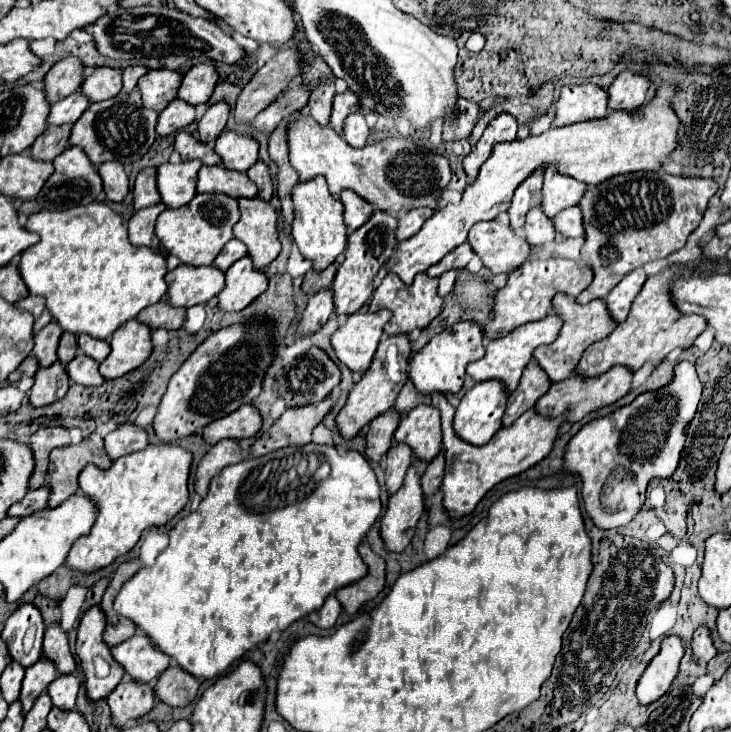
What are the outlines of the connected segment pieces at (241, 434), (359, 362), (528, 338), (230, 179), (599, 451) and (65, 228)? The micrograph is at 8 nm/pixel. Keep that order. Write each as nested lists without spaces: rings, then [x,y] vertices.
[[[254,404],[240,406],[236,412],[208,424],[202,430],[202,436],[206,438],[208,444],[216,444],[222,438],[252,438],[260,432],[262,428],[262,416]]]
[[[390,310],[350,314],[348,320],[332,336],[332,346],[338,360],[352,372],[368,370],[384,332],[384,324],[390,318]]]
[[[550,312],[544,320],[540,322],[528,322],[528,324],[522,324],[520,328],[516,328],[514,332],[502,336],[502,338],[496,338],[496,340],[490,340],[490,344],[486,346],[486,354],[484,358],[468,364],[468,374],[476,380],[476,382],[482,382],[482,380],[492,380],[492,378],[498,378],[498,380],[504,380],[506,388],[512,392],[516,388],[516,384],[520,382],[520,376],[526,368],[526,364],[530,362],[534,350],[540,346],[540,344],[552,344],[552,340],[556,340],[560,328],[562,328],[564,320],[562,316],[558,316],[556,312]]]
[[[202,166],[198,172],[198,192],[216,192],[230,198],[254,198],[256,186],[244,172],[228,172],[222,166]]]
[[[678,362],[674,378],[652,392],[642,392],[634,402],[596,418],[566,446],[566,472],[582,476],[582,496],[592,522],[604,530],[628,524],[644,504],[644,492],[652,478],[670,478],[680,462],[686,428],[692,422],[702,396],[692,362]]]
[[[102,202],[76,206],[68,210],[42,210],[28,216],[24,226],[28,232],[40,236],[40,242],[20,254],[20,276],[32,296],[46,300],[46,310],[64,332],[88,334],[98,340],[112,336],[124,322],[136,318],[140,310],[156,304],[166,294],[166,260],[160,252],[146,246],[132,246],[128,242],[126,224],[122,216],[112,212]]]

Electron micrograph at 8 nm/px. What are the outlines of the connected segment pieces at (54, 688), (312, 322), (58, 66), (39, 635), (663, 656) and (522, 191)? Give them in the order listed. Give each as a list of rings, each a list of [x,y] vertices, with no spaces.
[[[60,674],[54,682],[50,682],[48,694],[54,706],[64,710],[74,710],[78,688],[80,688],[78,674]]]
[[[332,286],[322,288],[308,300],[308,308],[304,310],[302,320],[300,320],[300,334],[314,334],[326,324],[326,320],[330,318],[334,310],[332,300],[334,300]]]
[[[64,58],[60,62],[56,62],[50,72],[44,76],[44,94],[46,94],[46,100],[50,104],[74,94],[84,76],[84,66],[80,64],[78,58]]]
[[[20,604],[6,620],[4,628],[12,628],[8,636],[8,650],[12,660],[24,668],[32,666],[42,656],[42,640],[46,624],[34,604]]]
[[[666,636],[660,644],[660,652],[650,660],[648,668],[636,684],[636,696],[640,704],[656,702],[672,684],[678,674],[678,664],[684,656],[678,636]]]
[[[538,168],[532,172],[532,176],[528,176],[520,188],[516,188],[514,198],[512,198],[512,206],[510,206],[510,224],[512,228],[518,228],[524,224],[526,212],[534,206],[542,204],[542,180],[544,180],[544,170],[546,168]]]

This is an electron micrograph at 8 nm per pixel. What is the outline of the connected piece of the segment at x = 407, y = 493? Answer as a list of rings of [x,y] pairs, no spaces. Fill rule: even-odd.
[[[412,464],[406,472],[402,488],[388,500],[388,510],[382,516],[382,538],[388,550],[404,550],[414,536],[420,516],[424,514],[420,476],[422,474]]]

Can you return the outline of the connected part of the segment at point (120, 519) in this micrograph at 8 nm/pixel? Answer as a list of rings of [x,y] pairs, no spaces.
[[[148,444],[142,452],[132,452],[116,460],[108,470],[102,470],[94,464],[88,464],[80,474],[80,490],[88,494],[98,504],[98,516],[88,536],[80,536],[66,558],[68,568],[80,572],[94,572],[98,568],[108,566],[118,556],[126,554],[140,540],[142,530],[150,526],[162,526],[170,518],[174,518],[188,502],[188,476],[192,466],[192,452],[182,448],[180,444]]]

